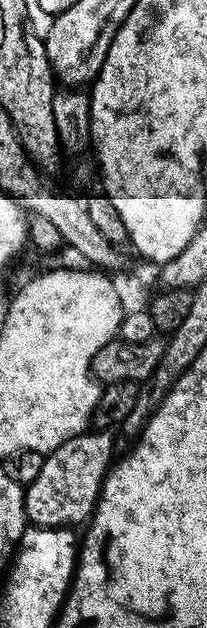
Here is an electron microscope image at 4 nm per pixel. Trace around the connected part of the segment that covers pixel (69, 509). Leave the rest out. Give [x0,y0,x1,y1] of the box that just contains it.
[24,429,114,528]

